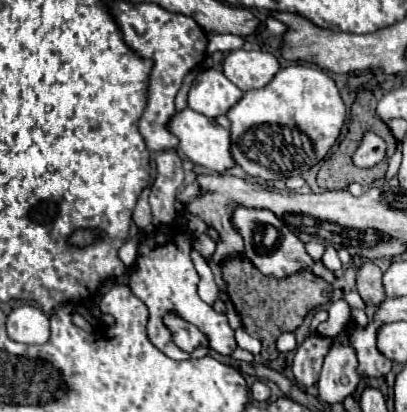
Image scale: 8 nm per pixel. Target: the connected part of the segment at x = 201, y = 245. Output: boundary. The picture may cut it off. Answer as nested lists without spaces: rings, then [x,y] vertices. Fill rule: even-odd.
[[[200,234],[200,236],[194,236],[192,240],[192,246],[202,254],[202,256],[210,256],[216,248],[216,242],[208,236],[208,234]]]

